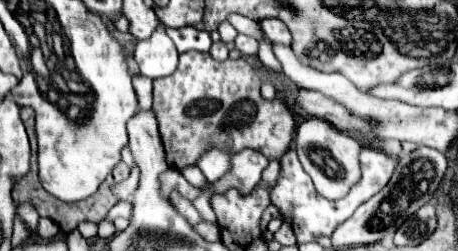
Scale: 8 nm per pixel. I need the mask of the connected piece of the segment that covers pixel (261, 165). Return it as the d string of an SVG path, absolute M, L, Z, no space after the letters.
M243 149L233 155L231 171L225 177L221 177L217 183L213 183L213 191L225 193L227 189L235 187L243 195L247 195L261 183L261 175L267 169L267 165L269 159L265 155L253 149Z

